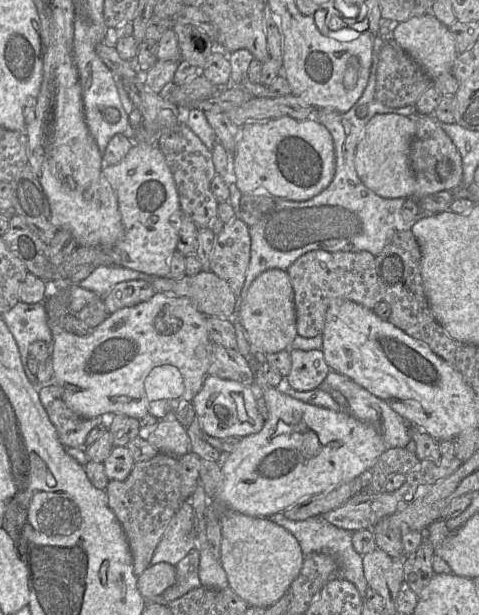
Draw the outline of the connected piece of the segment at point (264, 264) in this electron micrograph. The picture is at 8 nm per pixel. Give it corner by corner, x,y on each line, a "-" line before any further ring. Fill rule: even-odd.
381,18
379,21
379,24
382,23
382,26
386,26
389,28
387,38
380,38
380,36
377,34
377,36
373,36
373,52
372,52
372,66
369,74
369,79
368,83
365,87
365,90
362,94
362,96
358,99
358,101
346,112
346,113
339,113
335,111
332,108
323,108
323,109
316,109
316,116
312,116
310,119
315,119
319,123
321,123
323,126
327,128
329,133
332,136
333,143
334,143
334,151
335,151
335,173
334,177
329,184
327,188
325,188
322,192
320,192
318,195
314,196
313,198
307,200
307,201
290,201
286,199
276,199
276,203
274,206
253,226
249,227
249,235
250,235
250,260
249,264
246,270
246,275
245,275
245,280
244,284
242,287
242,290
238,296
238,303
241,299
243,299
246,296
246,293
251,285
251,283
256,279
258,275
260,275
262,272
267,271
269,269
280,269
283,271
286,271
288,267
296,260
298,259
301,255
309,252
309,251
314,251
314,250
324,250
327,252
337,252
337,251
346,251
346,252
360,252
360,251
367,251
374,255
375,257
383,250
384,246
388,243
388,241
391,239
391,237
396,233
400,231
408,231
412,228
413,224
420,220
421,218
425,217
427,214
435,214
435,213
425,213
424,211
419,211
419,213
412,219
411,221
406,221
402,218
401,216
401,208
403,206
403,203
406,198
394,198
394,199
389,199
389,198
382,198
375,194
373,191
371,191
369,188
367,188
359,179
355,167
354,167
354,155
355,155
355,150
358,142
360,141
362,137
362,132
364,132
364,128
366,124
369,122
369,120
376,114
383,114
383,113
394,113
394,114
399,114
399,115
405,115
405,116
413,116
416,112
415,109
415,104
414,105
408,105
405,107
401,108
391,108
383,105
379,101
375,99
375,85
376,85
376,70
377,70
377,64
378,64
378,54
381,45
384,43
385,40
391,40
392,39
392,33
394,31
394,28
398,25
397,21
391,21
388,19
383,19
-
361,106
366,106
367,107
367,114
363,118
359,118
356,114
356,110
361,107

